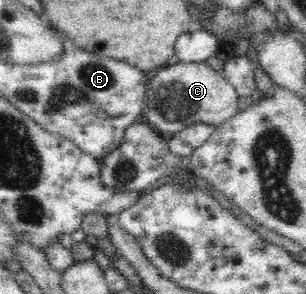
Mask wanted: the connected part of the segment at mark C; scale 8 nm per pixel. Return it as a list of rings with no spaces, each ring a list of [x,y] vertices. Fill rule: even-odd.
[[[205,61],[166,64],[147,80],[145,91],[142,121],[147,122],[158,133],[177,134],[198,122],[220,126],[240,112],[235,87],[226,76],[214,71]]]

